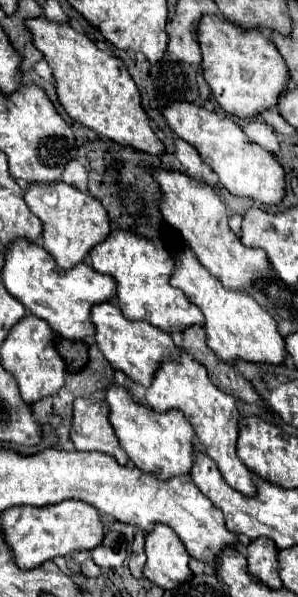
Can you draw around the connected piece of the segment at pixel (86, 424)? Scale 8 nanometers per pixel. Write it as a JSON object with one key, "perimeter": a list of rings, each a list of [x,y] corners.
{"perimeter":[[[79,397],[73,405],[71,441],[79,451],[99,451],[117,459],[119,465],[127,465],[129,457],[121,449],[119,439],[109,423],[109,403],[95,401],[91,397]]]}

